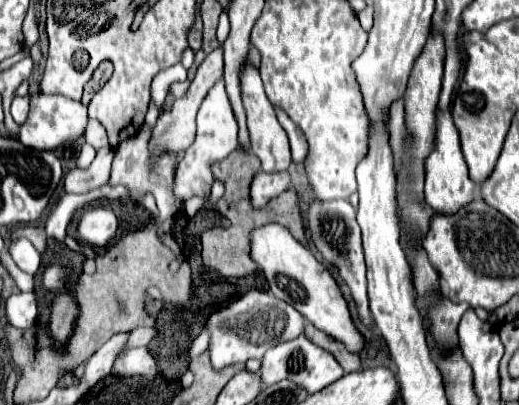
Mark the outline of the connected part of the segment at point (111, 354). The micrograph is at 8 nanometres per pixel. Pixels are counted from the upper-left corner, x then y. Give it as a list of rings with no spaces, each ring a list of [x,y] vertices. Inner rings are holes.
[[[129,332],[116,333],[108,343],[104,343],[86,363],[84,373],[82,373],[82,381],[94,385],[100,379],[104,379],[106,375],[110,375],[112,363],[116,359],[116,353],[127,343]]]

